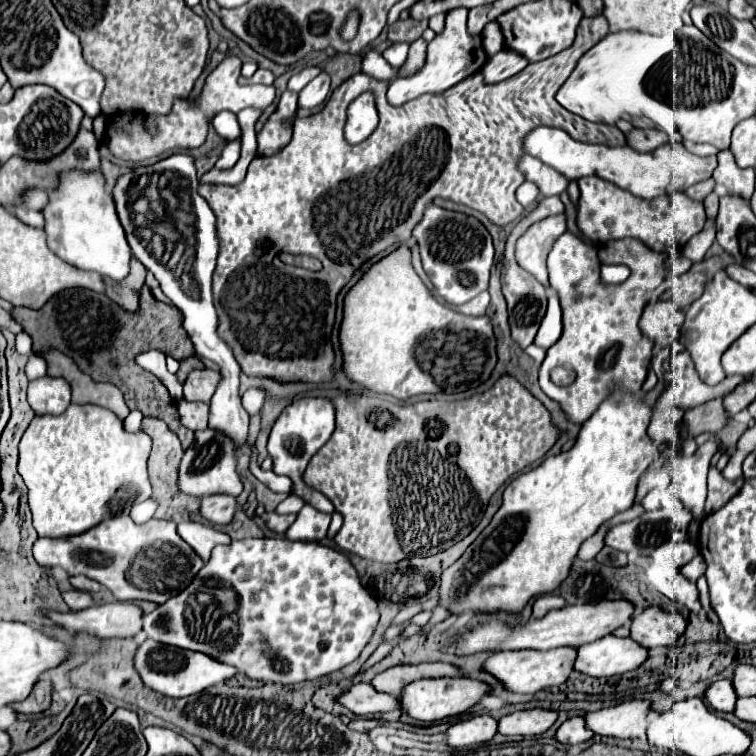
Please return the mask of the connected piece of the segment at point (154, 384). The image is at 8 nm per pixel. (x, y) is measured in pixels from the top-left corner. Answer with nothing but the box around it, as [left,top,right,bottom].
[11,285,195,449]

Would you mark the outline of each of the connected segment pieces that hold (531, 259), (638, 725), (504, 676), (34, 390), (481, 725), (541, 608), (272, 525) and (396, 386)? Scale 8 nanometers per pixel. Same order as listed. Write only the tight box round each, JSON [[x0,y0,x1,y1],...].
[[517,215,567,285],[585,701,647,739],[483,647,575,693],[27,377,71,415],[447,715,497,749],[533,593,567,617],[257,505,295,534],[341,245,497,399]]

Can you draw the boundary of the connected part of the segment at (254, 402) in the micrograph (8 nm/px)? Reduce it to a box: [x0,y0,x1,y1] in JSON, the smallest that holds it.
[243,389,265,415]

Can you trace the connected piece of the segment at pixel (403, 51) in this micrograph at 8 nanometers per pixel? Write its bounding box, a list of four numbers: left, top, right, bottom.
[383,43,409,67]

